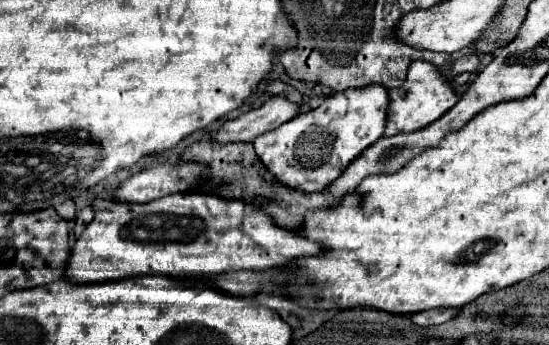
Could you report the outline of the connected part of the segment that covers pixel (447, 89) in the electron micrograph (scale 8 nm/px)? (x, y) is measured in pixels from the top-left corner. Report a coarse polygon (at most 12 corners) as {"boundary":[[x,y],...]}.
{"boundary":[[433,63],[391,89],[385,135],[417,131],[457,103]]}

